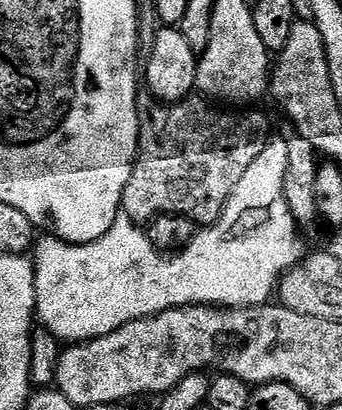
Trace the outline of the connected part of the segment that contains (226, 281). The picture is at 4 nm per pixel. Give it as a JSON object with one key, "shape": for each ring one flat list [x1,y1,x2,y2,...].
{"shape":[[276,137,265,140,264,149,250,163,248,177,234,182,230,189,227,205,220,213,220,218,213,225,201,228,195,239,171,255,161,256,148,243,148,234,143,228,117,220,110,232,88,245,61,244,61,249,52,249,49,253,40,253,34,257,34,313,40,316,45,330,61,343,79,343,92,341,102,335,110,335,110,331,118,331,131,321,142,321,165,313,168,309,185,307,223,307,227,310,245,307,260,307,266,293,277,286,278,278,292,268,299,260,300,245,296,242,294,231,296,224,290,215,283,215,276,221,276,237,268,233,264,241,264,233,254,227,262,226,268,219,268,208,282,197,284,183,284,167,288,163,289,142]]}

